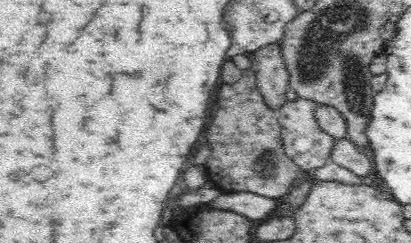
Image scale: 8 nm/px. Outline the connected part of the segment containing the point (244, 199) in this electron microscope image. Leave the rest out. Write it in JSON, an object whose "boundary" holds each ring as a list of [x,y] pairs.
{"boundary":[[[223,191],[209,204],[215,209],[226,209],[239,215],[248,217],[253,222],[267,219],[272,215],[278,203],[278,199],[263,197],[247,191]]]}

